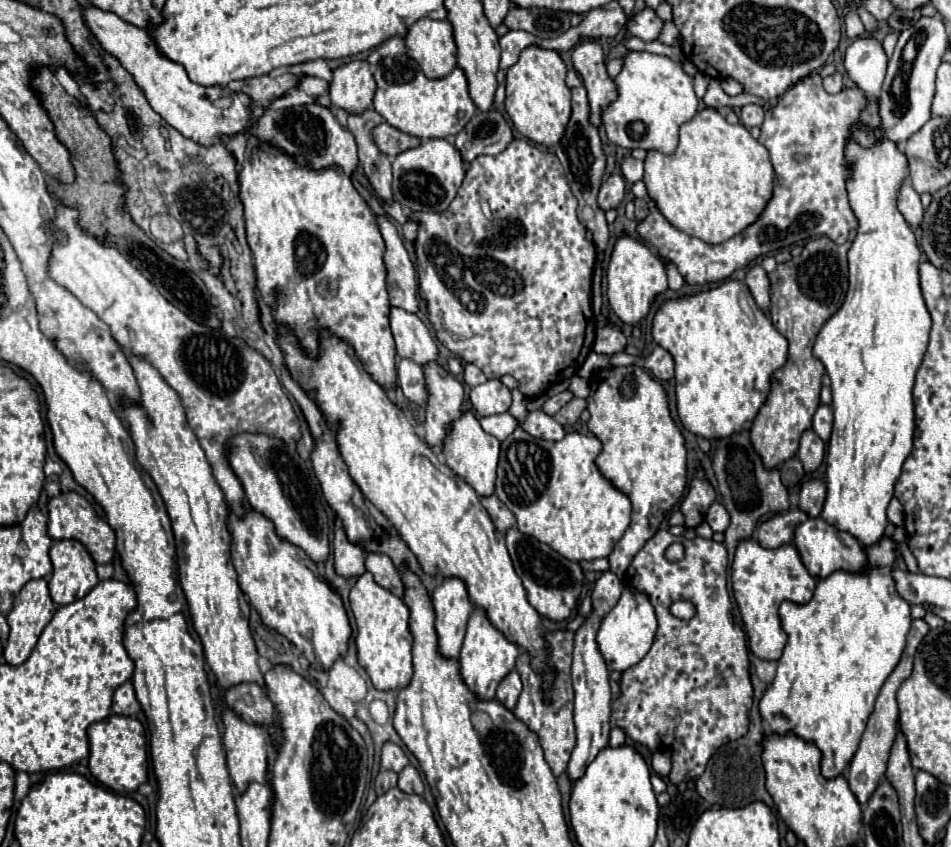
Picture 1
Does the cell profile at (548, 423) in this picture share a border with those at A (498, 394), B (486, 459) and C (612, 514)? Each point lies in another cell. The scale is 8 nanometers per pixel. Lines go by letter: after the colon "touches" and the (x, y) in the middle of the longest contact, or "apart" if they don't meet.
A: apart
B: apart
C: touches (537, 437)

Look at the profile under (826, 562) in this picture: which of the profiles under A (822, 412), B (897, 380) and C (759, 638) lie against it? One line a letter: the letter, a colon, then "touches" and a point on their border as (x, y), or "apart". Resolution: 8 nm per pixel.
A: apart
B: touches (842, 530)
C: touches (802, 561)

